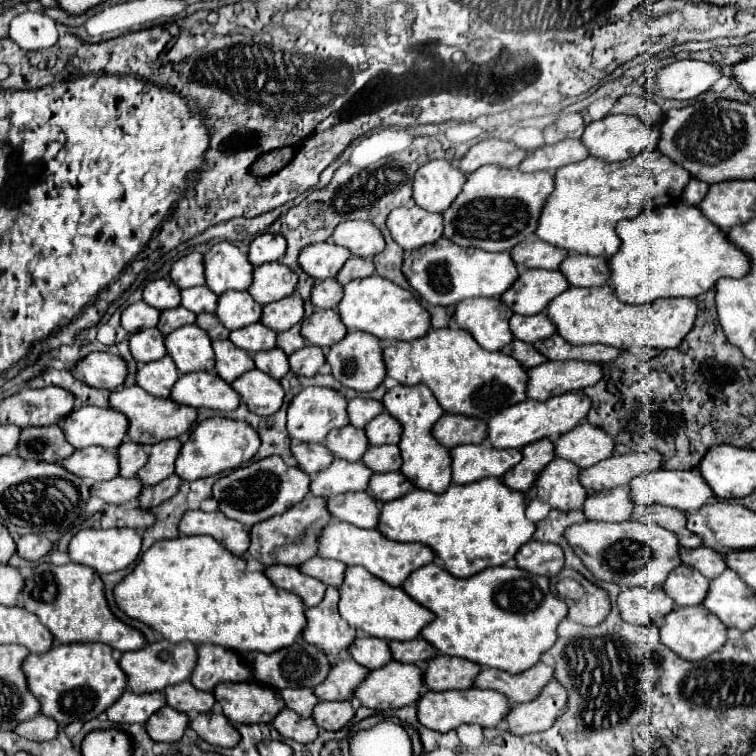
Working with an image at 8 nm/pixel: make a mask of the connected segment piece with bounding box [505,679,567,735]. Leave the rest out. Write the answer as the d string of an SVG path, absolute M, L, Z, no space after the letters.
M551 681L545 685L541 695L523 705L513 705L509 715L505 717L507 729L517 735L545 731L553 725L559 713L567 707L567 689L559 685L559 681Z

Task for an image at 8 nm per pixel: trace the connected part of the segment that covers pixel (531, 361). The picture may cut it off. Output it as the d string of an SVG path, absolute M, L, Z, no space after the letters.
M511 341L511 345L507 345L503 349L503 353L517 357L517 361L527 369L537 367L547 361L547 357L543 357L543 353L539 353L531 343L525 343L525 341Z

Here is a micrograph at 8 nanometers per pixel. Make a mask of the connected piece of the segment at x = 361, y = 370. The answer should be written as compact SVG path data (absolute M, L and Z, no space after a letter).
M347 333L339 343L329 349L327 363L331 365L331 373L335 375L335 379L355 391L373 391L387 377L381 341L377 337L371 337L369 333Z

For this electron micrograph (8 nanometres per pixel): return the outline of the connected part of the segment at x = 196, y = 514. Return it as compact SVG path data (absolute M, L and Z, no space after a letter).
M187 511L179 523L179 531L181 535L211 535L235 555L243 555L251 545L249 531L219 511Z

